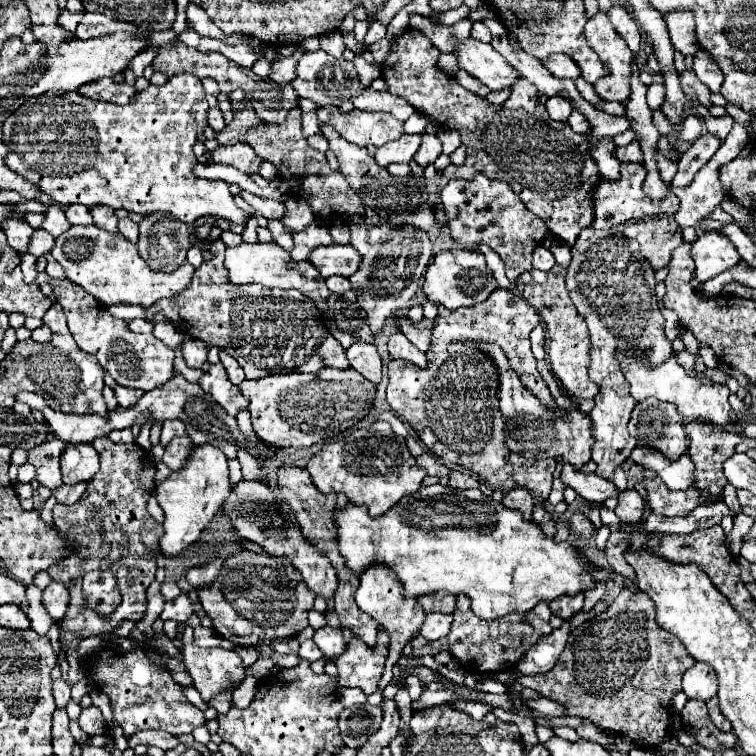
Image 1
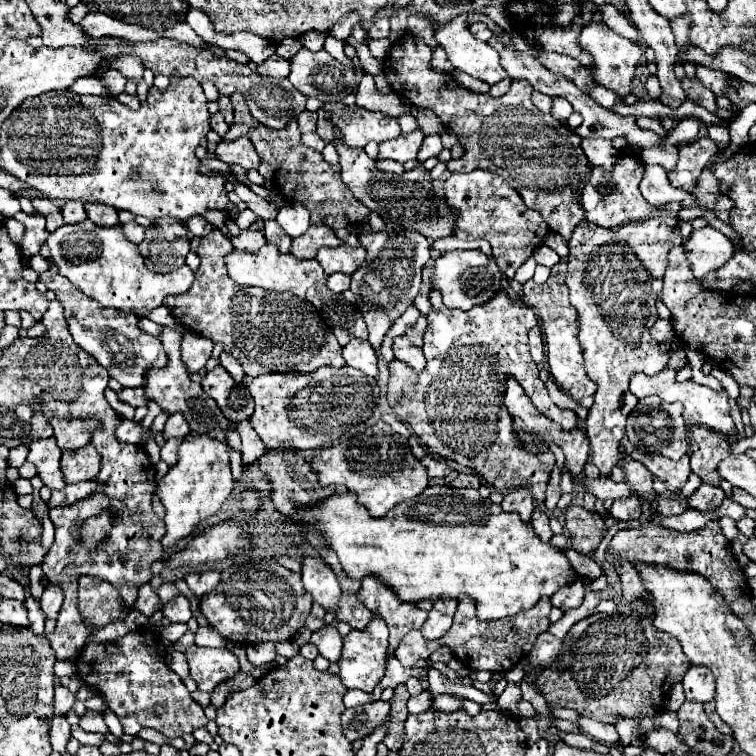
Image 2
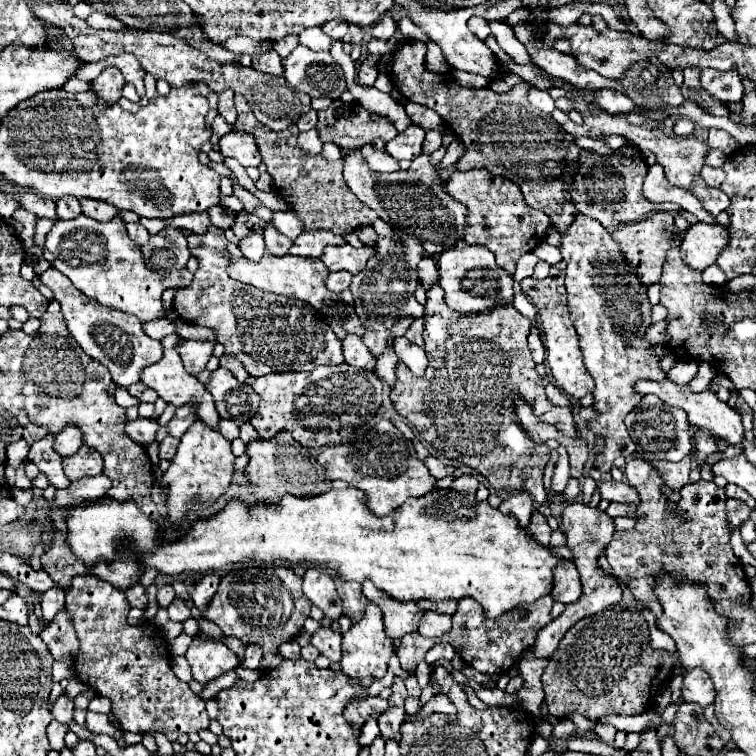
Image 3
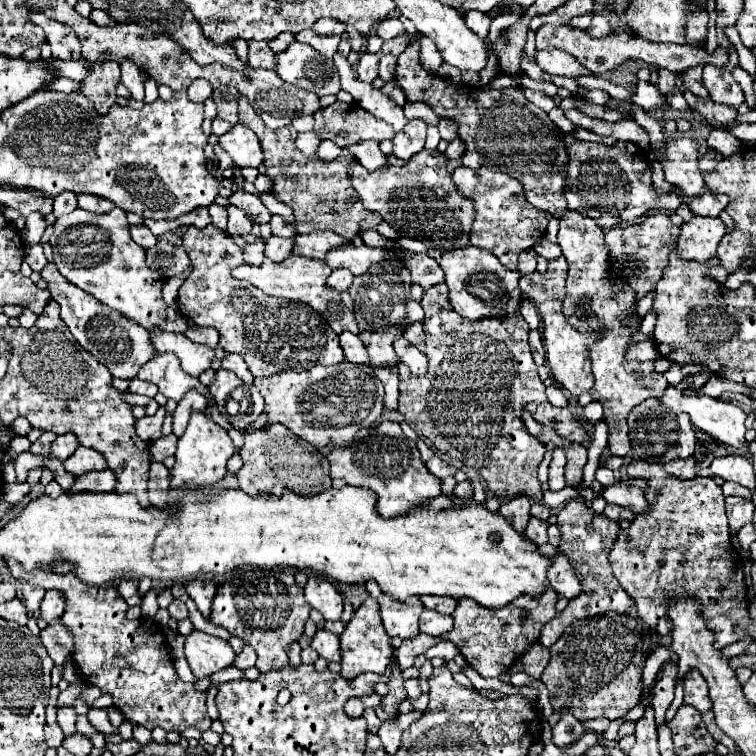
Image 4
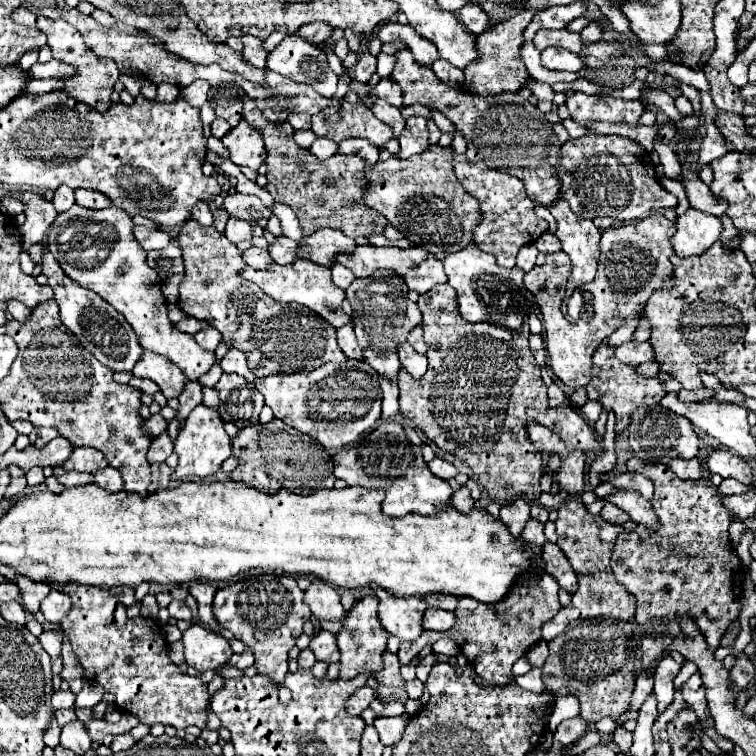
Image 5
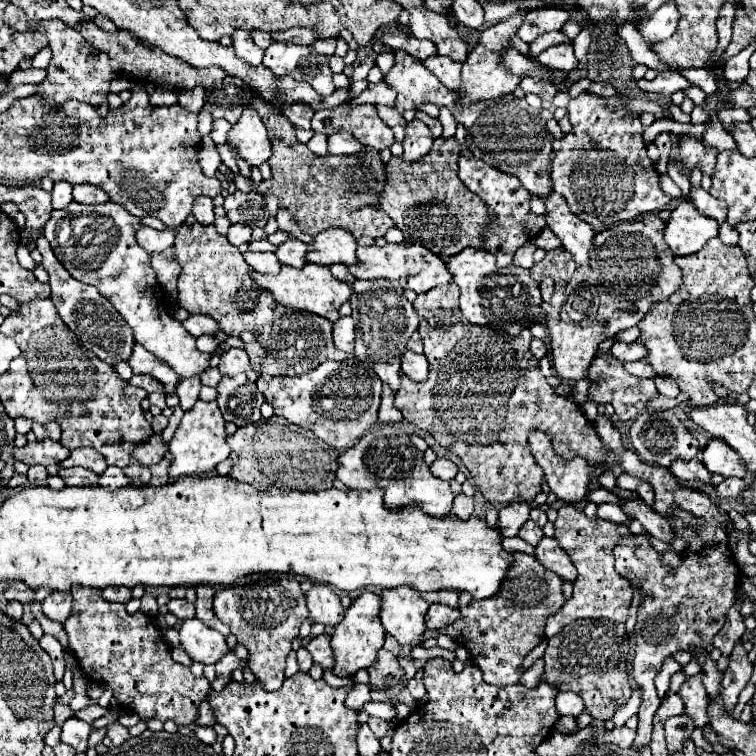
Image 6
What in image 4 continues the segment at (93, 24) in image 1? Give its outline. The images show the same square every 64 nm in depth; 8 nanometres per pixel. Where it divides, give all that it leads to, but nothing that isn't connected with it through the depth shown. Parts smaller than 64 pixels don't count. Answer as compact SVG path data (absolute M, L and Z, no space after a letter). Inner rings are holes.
M93 9L92 14L88 16L94 24L98 24L98 26L112 26L112 24L116 24L110 16L108 16L108 13L104 10L100 9Z

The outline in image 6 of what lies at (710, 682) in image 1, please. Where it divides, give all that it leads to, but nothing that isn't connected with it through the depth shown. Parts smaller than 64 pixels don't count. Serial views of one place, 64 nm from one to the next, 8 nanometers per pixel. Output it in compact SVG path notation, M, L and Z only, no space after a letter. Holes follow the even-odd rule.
M694 674L690 676L682 688L680 688L680 696L684 700L684 706L686 706L686 714L694 718L694 724L698 728L704 728L710 720L708 720L708 704L710 704L710 698L702 686L702 674Z

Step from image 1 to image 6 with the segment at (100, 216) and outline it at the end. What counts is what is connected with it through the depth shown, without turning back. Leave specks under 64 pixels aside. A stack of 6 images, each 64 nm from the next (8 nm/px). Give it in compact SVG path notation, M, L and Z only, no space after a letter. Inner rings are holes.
M80 184L80 186L74 186L74 200L80 202L80 204L104 204L108 202L108 196L104 190L96 188L96 186L90 186L90 184Z

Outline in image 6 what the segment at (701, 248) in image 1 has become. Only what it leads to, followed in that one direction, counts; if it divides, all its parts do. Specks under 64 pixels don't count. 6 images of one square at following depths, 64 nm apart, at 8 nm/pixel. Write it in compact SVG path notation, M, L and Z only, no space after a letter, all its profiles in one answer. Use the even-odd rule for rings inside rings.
M682 200L682 204L672 212L664 236L676 256L688 256L704 248L710 238L718 236L718 224L716 220L702 216L692 202Z

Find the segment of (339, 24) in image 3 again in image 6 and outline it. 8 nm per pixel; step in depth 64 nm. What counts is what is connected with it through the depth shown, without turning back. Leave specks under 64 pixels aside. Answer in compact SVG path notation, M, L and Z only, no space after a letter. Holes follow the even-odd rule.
M292 28L292 30L284 30L284 32L272 32L276 42L294 42L294 44L314 44L318 40L318 34L308 30L308 28Z

